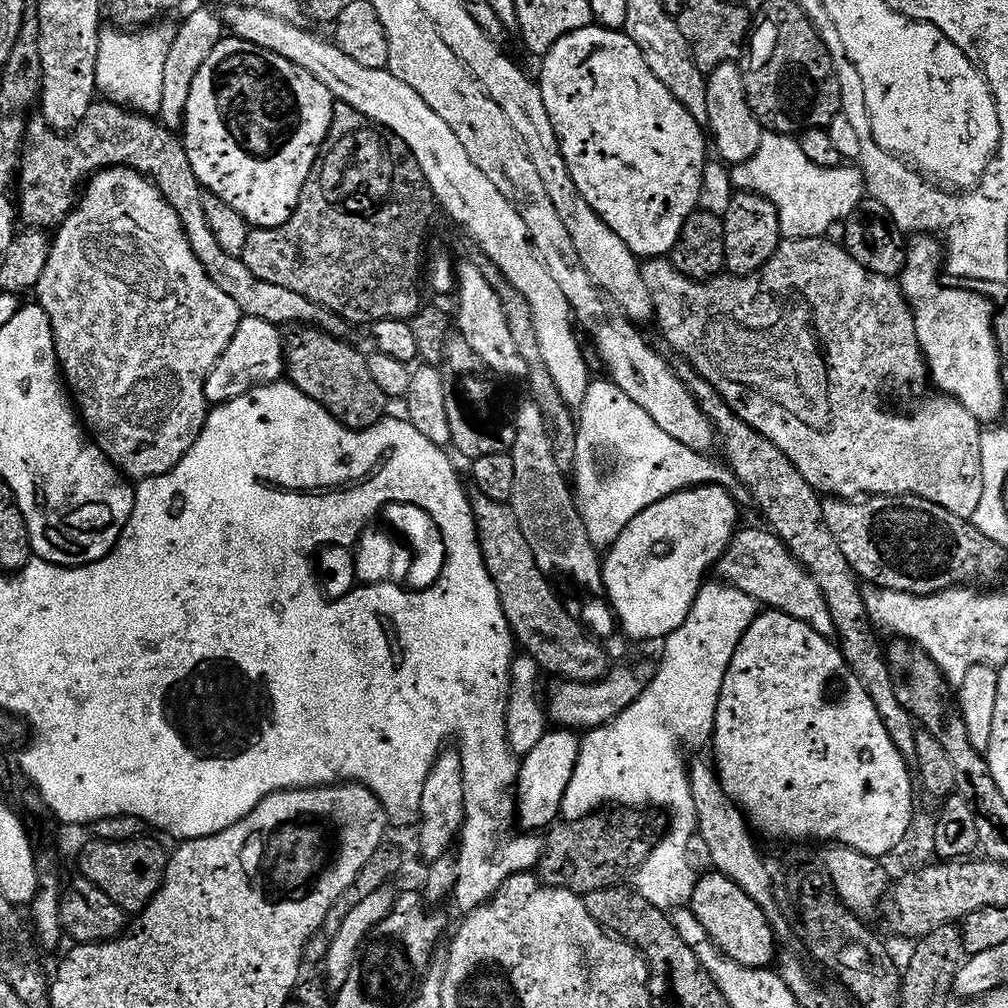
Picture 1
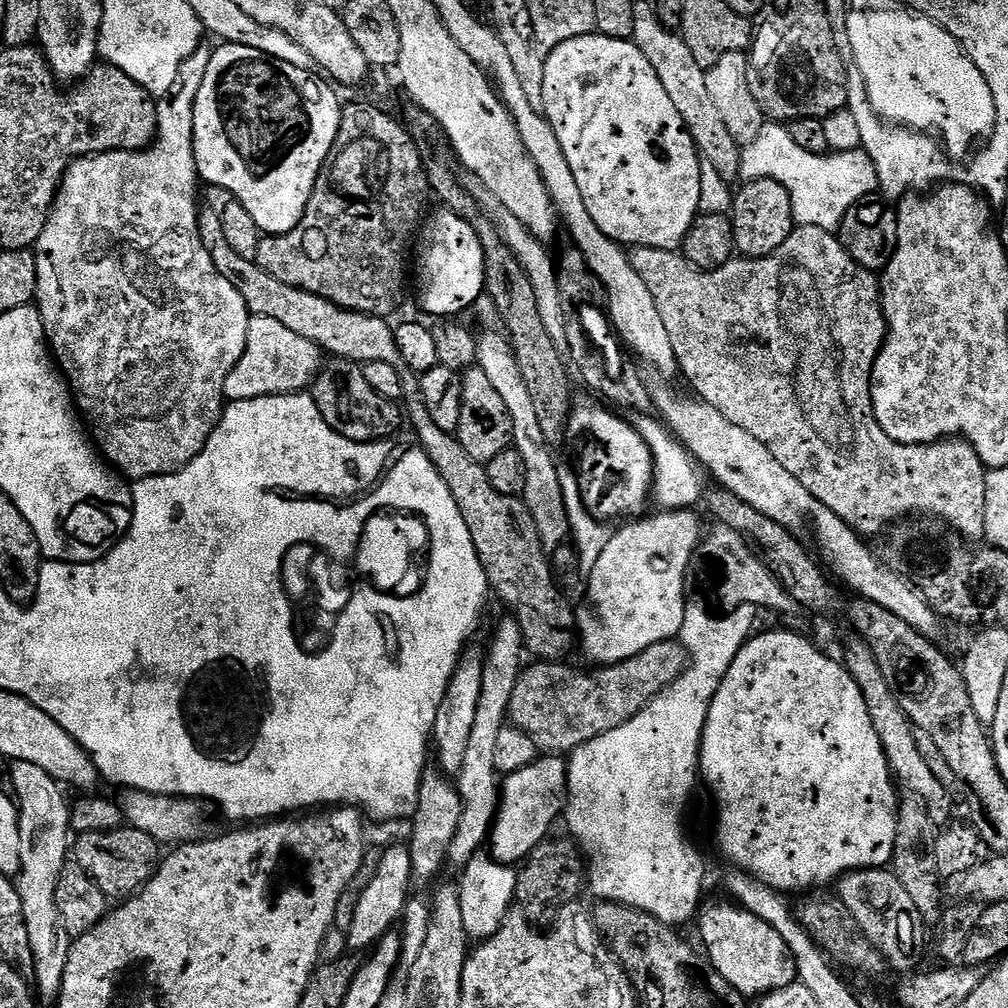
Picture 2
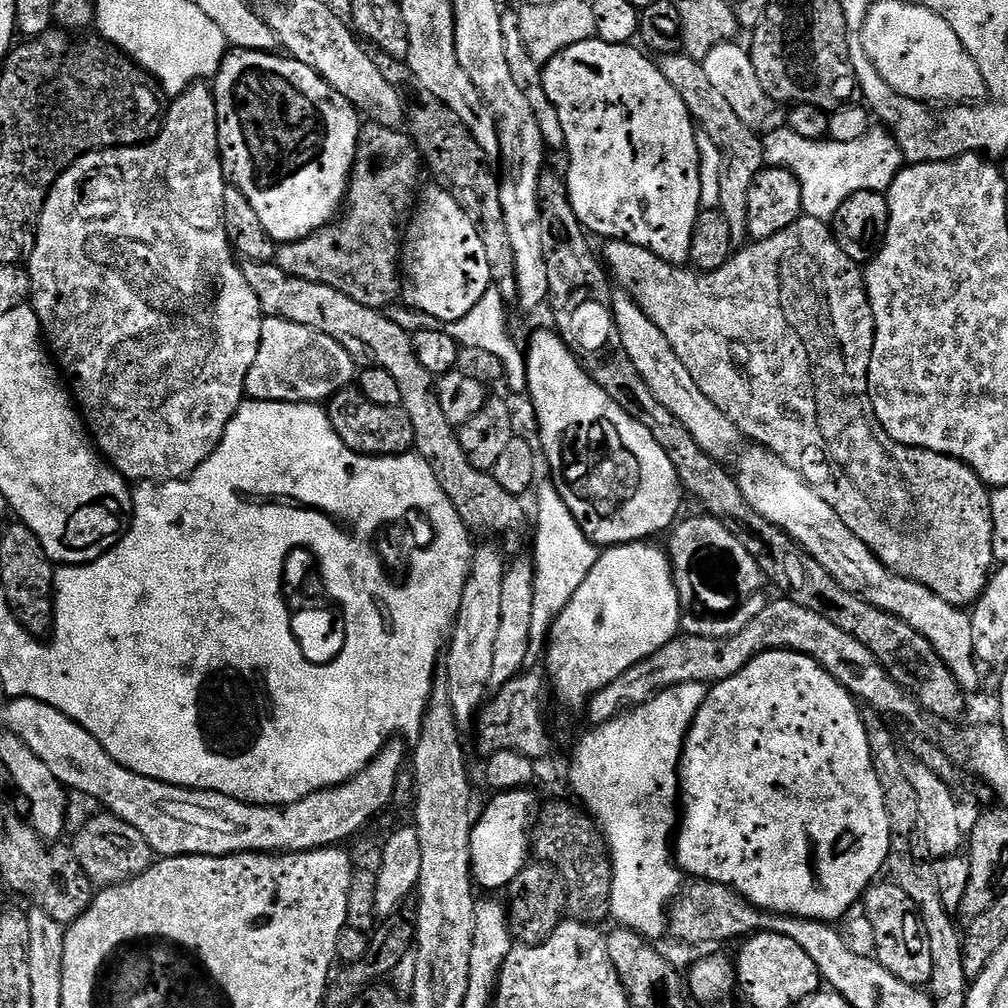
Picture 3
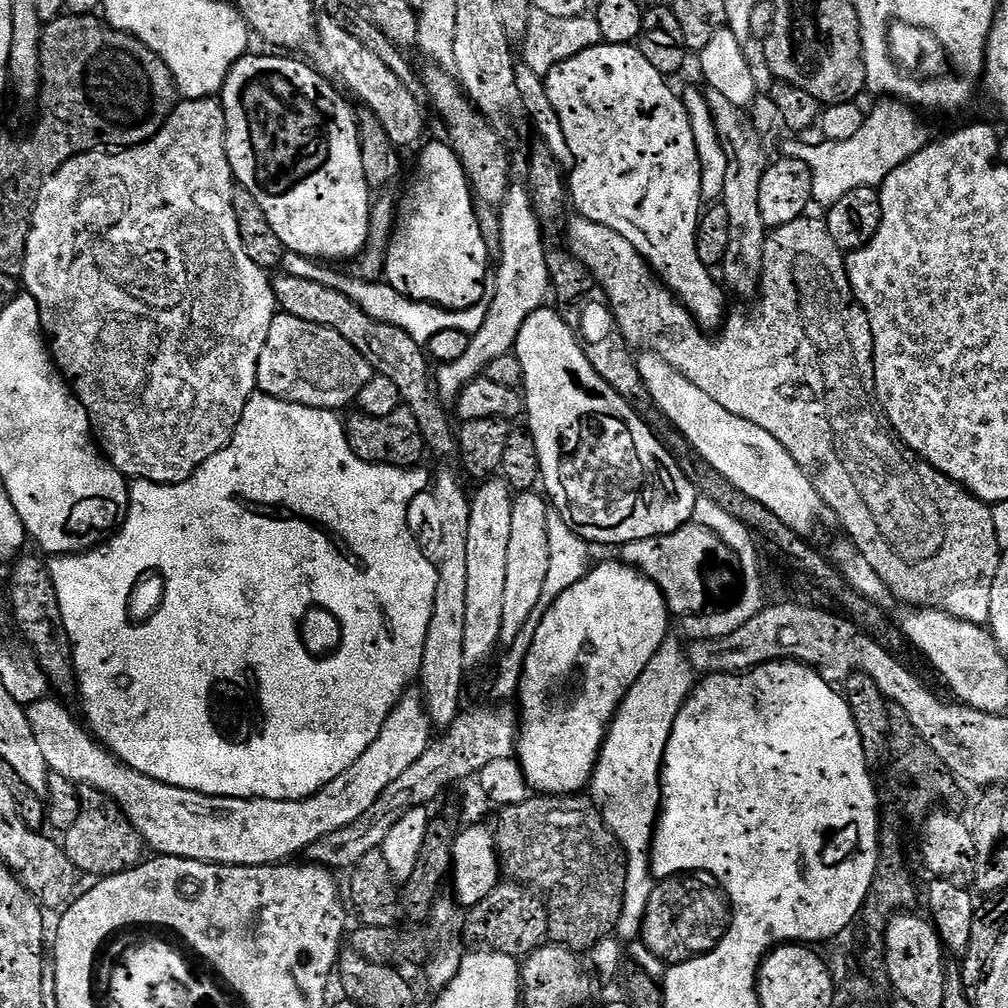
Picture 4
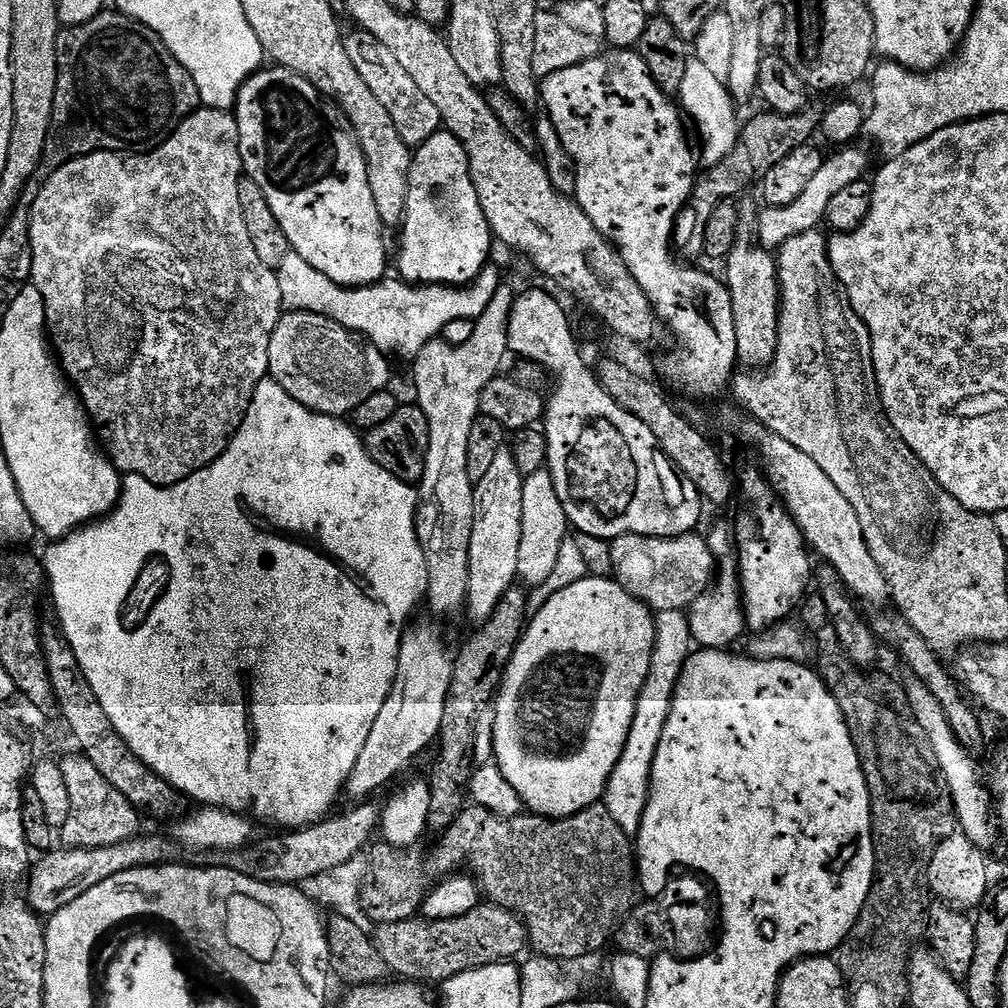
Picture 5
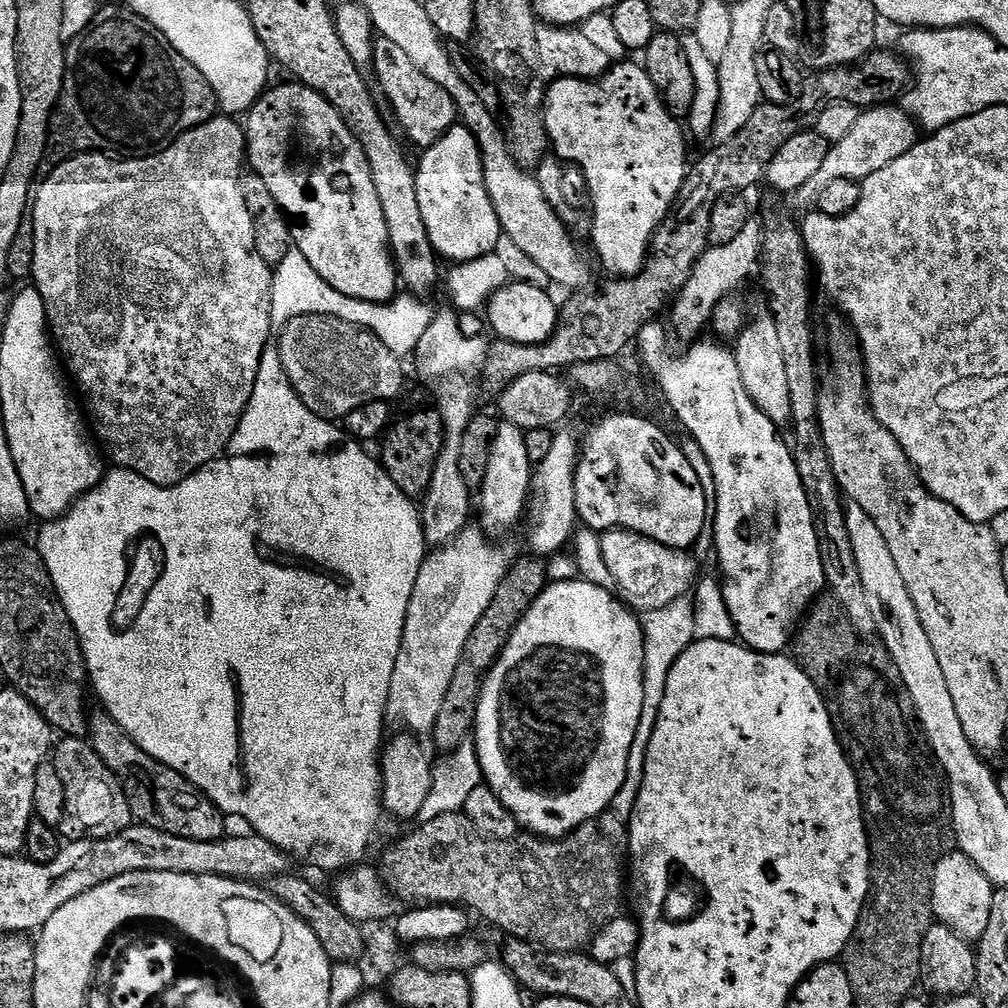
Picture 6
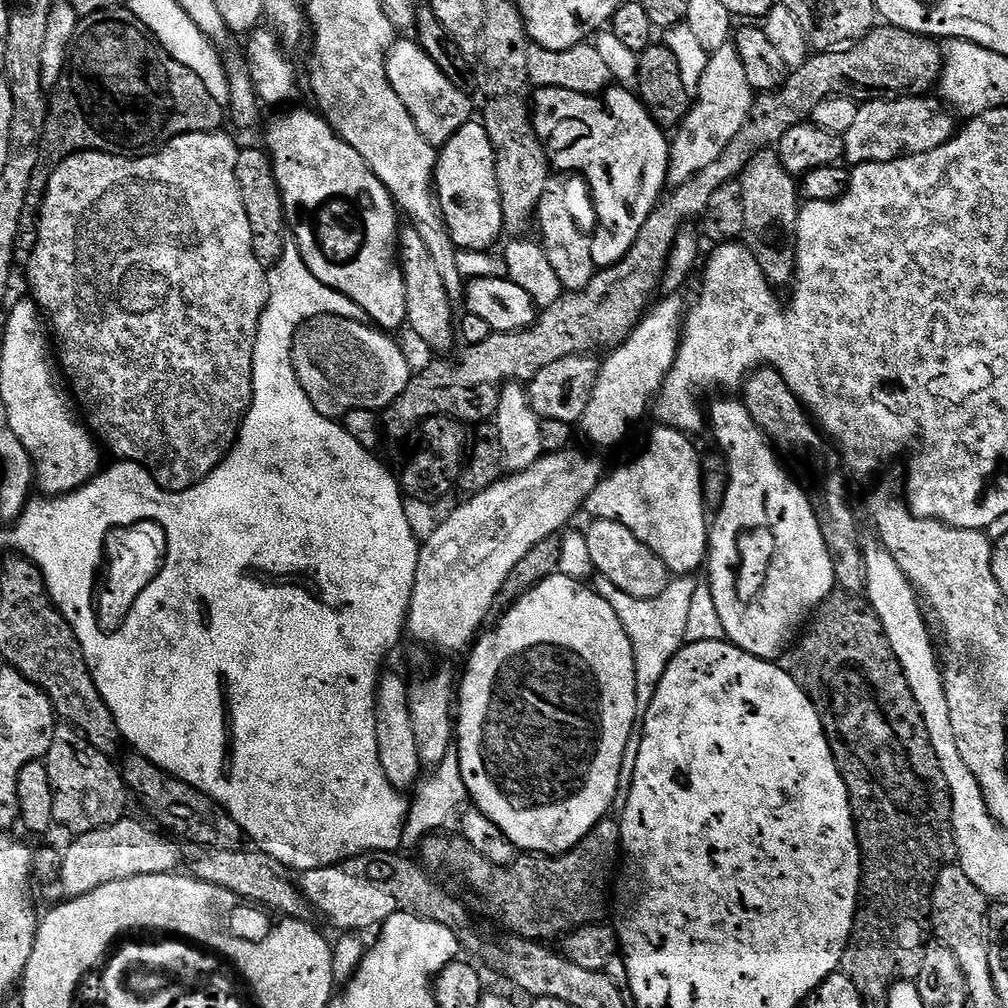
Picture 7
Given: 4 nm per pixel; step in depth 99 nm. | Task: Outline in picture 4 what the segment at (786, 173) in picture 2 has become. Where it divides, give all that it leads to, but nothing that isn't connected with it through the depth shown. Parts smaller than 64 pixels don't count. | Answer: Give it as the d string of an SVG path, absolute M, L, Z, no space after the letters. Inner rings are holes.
M884 98L879 101L873 112L869 111L865 115L862 122L862 130L858 130L858 134L854 134L854 138L849 138L847 142L834 142L833 140L824 140L820 144L803 144L803 139L788 138L784 144L783 155L785 157L801 160L806 162L806 166L810 166L812 171L812 198L818 205L831 206L834 202L838 202L838 198L842 198L842 194L850 194L850 190L855 188L876 188L884 183L889 174L898 166L902 166L902 162L906 162L914 154L918 154L923 148L930 143L930 135L928 136L928 128L924 124L920 124L920 120L915 111L909 105L895 99Z

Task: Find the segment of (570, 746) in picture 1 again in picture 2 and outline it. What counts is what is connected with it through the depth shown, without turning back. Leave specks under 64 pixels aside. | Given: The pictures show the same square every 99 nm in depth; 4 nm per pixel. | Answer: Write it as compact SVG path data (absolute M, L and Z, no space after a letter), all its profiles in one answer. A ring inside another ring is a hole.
M544 754L530 766L507 773L500 784L500 801L490 829L492 859L509 866L527 860L534 849L549 839L548 831L561 819L567 795L568 765L563 755Z

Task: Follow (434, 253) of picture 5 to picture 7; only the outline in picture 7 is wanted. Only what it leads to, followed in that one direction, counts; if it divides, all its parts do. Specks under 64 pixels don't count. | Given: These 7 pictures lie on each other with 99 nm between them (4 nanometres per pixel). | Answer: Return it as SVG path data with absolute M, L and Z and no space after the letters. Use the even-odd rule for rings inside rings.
M469 122L462 125L458 134L442 145L438 152L434 191L440 201L440 210L452 234L452 241L457 249L469 248L469 253L480 254L495 242L504 232L504 211L500 197L500 180L496 176L496 152L492 149L492 139L483 123Z

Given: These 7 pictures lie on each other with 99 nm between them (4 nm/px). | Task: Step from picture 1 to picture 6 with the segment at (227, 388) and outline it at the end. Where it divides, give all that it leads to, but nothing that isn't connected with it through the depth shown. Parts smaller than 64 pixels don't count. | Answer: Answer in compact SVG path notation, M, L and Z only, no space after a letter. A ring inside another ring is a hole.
M306 314L283 325L281 332L284 333L280 336L278 351L288 380L292 383L292 389L299 394L307 408L326 420L339 421L348 416L350 410L358 410L358 406L366 406L366 402L395 401L395 396L404 388L401 357L386 350L384 343L371 330L359 323L326 314Z

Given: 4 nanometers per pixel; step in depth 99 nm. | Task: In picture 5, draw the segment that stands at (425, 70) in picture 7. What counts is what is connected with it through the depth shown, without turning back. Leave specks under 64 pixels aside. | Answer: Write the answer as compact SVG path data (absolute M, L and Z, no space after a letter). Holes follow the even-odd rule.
M363 30L355 31L344 36L346 54L350 54L350 62L354 62L354 70L362 74L363 81L366 82L366 86L370 86L370 91L377 96L378 102L386 106L390 118L394 118L394 126L398 126L398 134L402 134L407 144L409 146L425 144L431 136L441 131L438 108L434 106L434 102L430 102L430 98L426 98L426 94L422 94L422 90L418 90L414 78L406 74L406 69L399 64L398 58L394 58L389 48L379 44L374 34Z

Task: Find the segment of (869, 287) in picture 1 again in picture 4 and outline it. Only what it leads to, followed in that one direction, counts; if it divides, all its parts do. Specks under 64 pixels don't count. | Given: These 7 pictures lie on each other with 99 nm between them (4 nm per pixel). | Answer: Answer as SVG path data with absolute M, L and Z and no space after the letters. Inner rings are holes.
M576 214L566 225L567 240L567 251L576 256L578 262L588 267L590 274L596 279L599 291L601 293L604 291L603 299L616 321L617 328L629 344L633 346L644 344L640 346L656 352L666 362L670 362L670 366L674 366L678 374L694 382L694 386L698 386L698 390L703 390L709 398L714 398L718 406L730 410L730 414L738 414L738 418L746 418L746 422L754 422L754 426L762 426L762 430L770 430L770 434L774 434L774 438L778 438L778 442L782 442L782 446L790 450L790 458L794 458L794 462L798 462L812 477L827 511L836 512L841 526L848 531L845 532L847 539L851 540L854 547L860 551L862 558L866 558L866 562L874 566L874 574L882 578L889 593L893 597L897 596L902 602L901 605L913 608L937 608L959 620L981 626L987 625L990 614L990 590L994 587L994 574L998 574L998 562L1002 551L998 534L994 534L992 508L977 496L967 492L961 484L955 484L946 474L942 474L934 466L927 464L917 452L905 446L904 441L896 435L896 431L888 423L888 417L884 415L880 400L876 396L874 338L870 330L870 318L863 306L856 301L856 295L848 281L845 253L836 245L834 238L830 238L827 223L823 219L815 220L812 214L805 214L786 226L769 231L767 238L764 239L764 253L762 254L762 274L758 291L760 305L753 310L752 316L729 315L718 334L706 334L705 329L697 324L687 308L673 296L672 291L652 271L649 264L642 258L642 254L638 254L638 250L634 250L634 246L630 246L630 242L622 238L622 234L610 230L610 226L602 226L598 222L587 220L584 216Z

